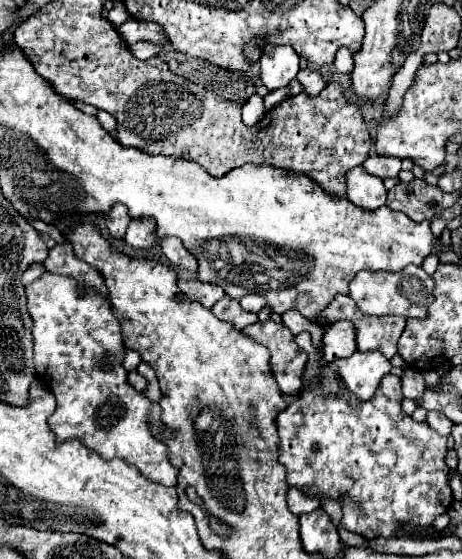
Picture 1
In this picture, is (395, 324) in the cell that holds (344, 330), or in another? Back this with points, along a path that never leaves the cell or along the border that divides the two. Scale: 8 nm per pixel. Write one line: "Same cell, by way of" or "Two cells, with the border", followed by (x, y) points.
Two cells, with the border (343, 320), (348, 320), (354, 323), (356, 327), (356, 342), (358, 350)

